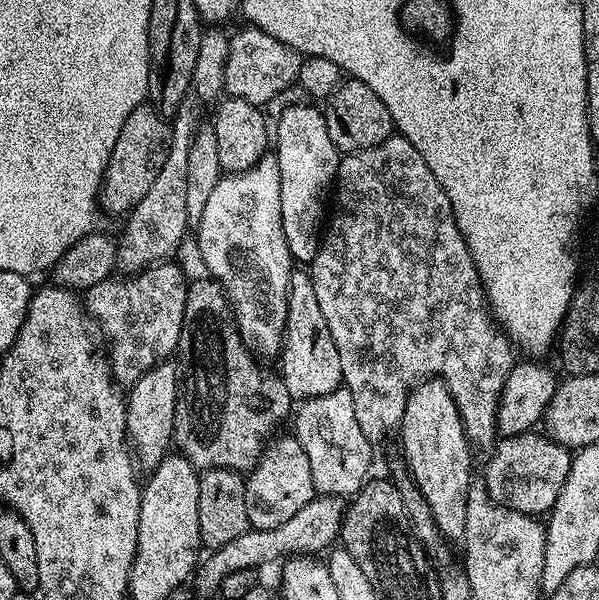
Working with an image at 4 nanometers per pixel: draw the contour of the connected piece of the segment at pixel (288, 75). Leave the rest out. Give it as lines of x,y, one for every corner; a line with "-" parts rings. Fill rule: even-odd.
255,28
234,33
228,40
228,55
224,69
224,90
231,97
241,98
263,107
264,102
276,98
288,85
297,81
300,73
301,55
282,44
272,34

